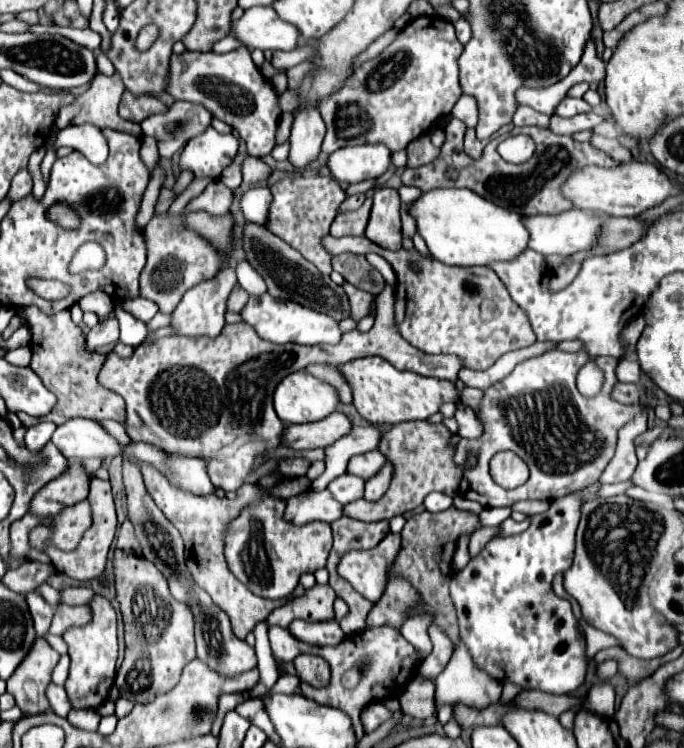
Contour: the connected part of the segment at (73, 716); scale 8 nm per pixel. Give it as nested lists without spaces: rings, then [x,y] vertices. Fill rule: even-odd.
[[[71,709],[69,715],[67,715],[67,719],[69,719],[69,723],[73,723],[75,727],[95,731],[95,729],[99,727],[101,715],[99,715],[95,709]]]

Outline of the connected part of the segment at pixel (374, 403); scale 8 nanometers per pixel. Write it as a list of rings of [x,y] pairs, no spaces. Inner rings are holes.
[[[381,357],[353,359],[337,367],[353,391],[353,405],[359,415],[373,425],[397,425],[413,419],[427,419],[439,411],[441,403],[455,403],[459,391],[455,383],[435,377],[421,377],[411,371],[399,371]]]

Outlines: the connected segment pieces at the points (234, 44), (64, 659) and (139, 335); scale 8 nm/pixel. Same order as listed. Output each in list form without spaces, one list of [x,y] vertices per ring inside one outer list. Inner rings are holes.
[[[227,37],[227,39],[217,41],[217,43],[213,45],[213,51],[215,51],[215,53],[227,53],[227,51],[237,49],[237,47],[241,47],[241,43],[239,43],[235,37]]]
[[[68,654],[61,655],[59,663],[57,663],[57,665],[55,665],[55,669],[53,669],[51,681],[53,681],[53,683],[57,683],[57,685],[63,685],[63,683],[65,683],[65,679],[67,679],[69,667],[70,667],[69,655]]]
[[[115,309],[115,317],[119,319],[119,341],[131,345],[131,347],[137,347],[147,335],[145,323],[135,319],[131,313],[121,311],[121,309]]]

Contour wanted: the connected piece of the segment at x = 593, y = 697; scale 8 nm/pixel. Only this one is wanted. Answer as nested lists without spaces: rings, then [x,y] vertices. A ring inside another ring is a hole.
[[[599,681],[591,687],[585,709],[601,715],[601,717],[613,717],[615,713],[615,691],[607,681]]]

